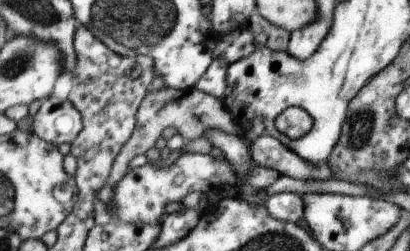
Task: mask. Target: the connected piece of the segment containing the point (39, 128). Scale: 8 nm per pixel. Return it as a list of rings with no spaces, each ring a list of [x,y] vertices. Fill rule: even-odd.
[[[50,96],[42,100],[33,115],[30,130],[38,138],[58,146],[71,144],[81,129],[81,113],[67,100]]]

